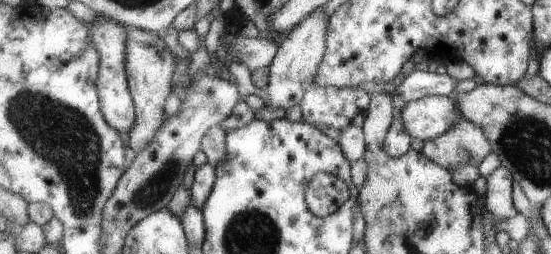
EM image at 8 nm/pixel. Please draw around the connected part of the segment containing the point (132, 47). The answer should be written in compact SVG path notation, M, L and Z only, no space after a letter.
M129 27L128 29L128 37L125 43L125 70L128 76L129 90L132 92L137 113L136 125L129 133L129 143L137 154L144 148L147 149L146 146L149 144L149 141L166 121L163 105L165 105L167 97L171 95L171 88L174 85L178 61L162 38L160 33L141 30L135 27Z

